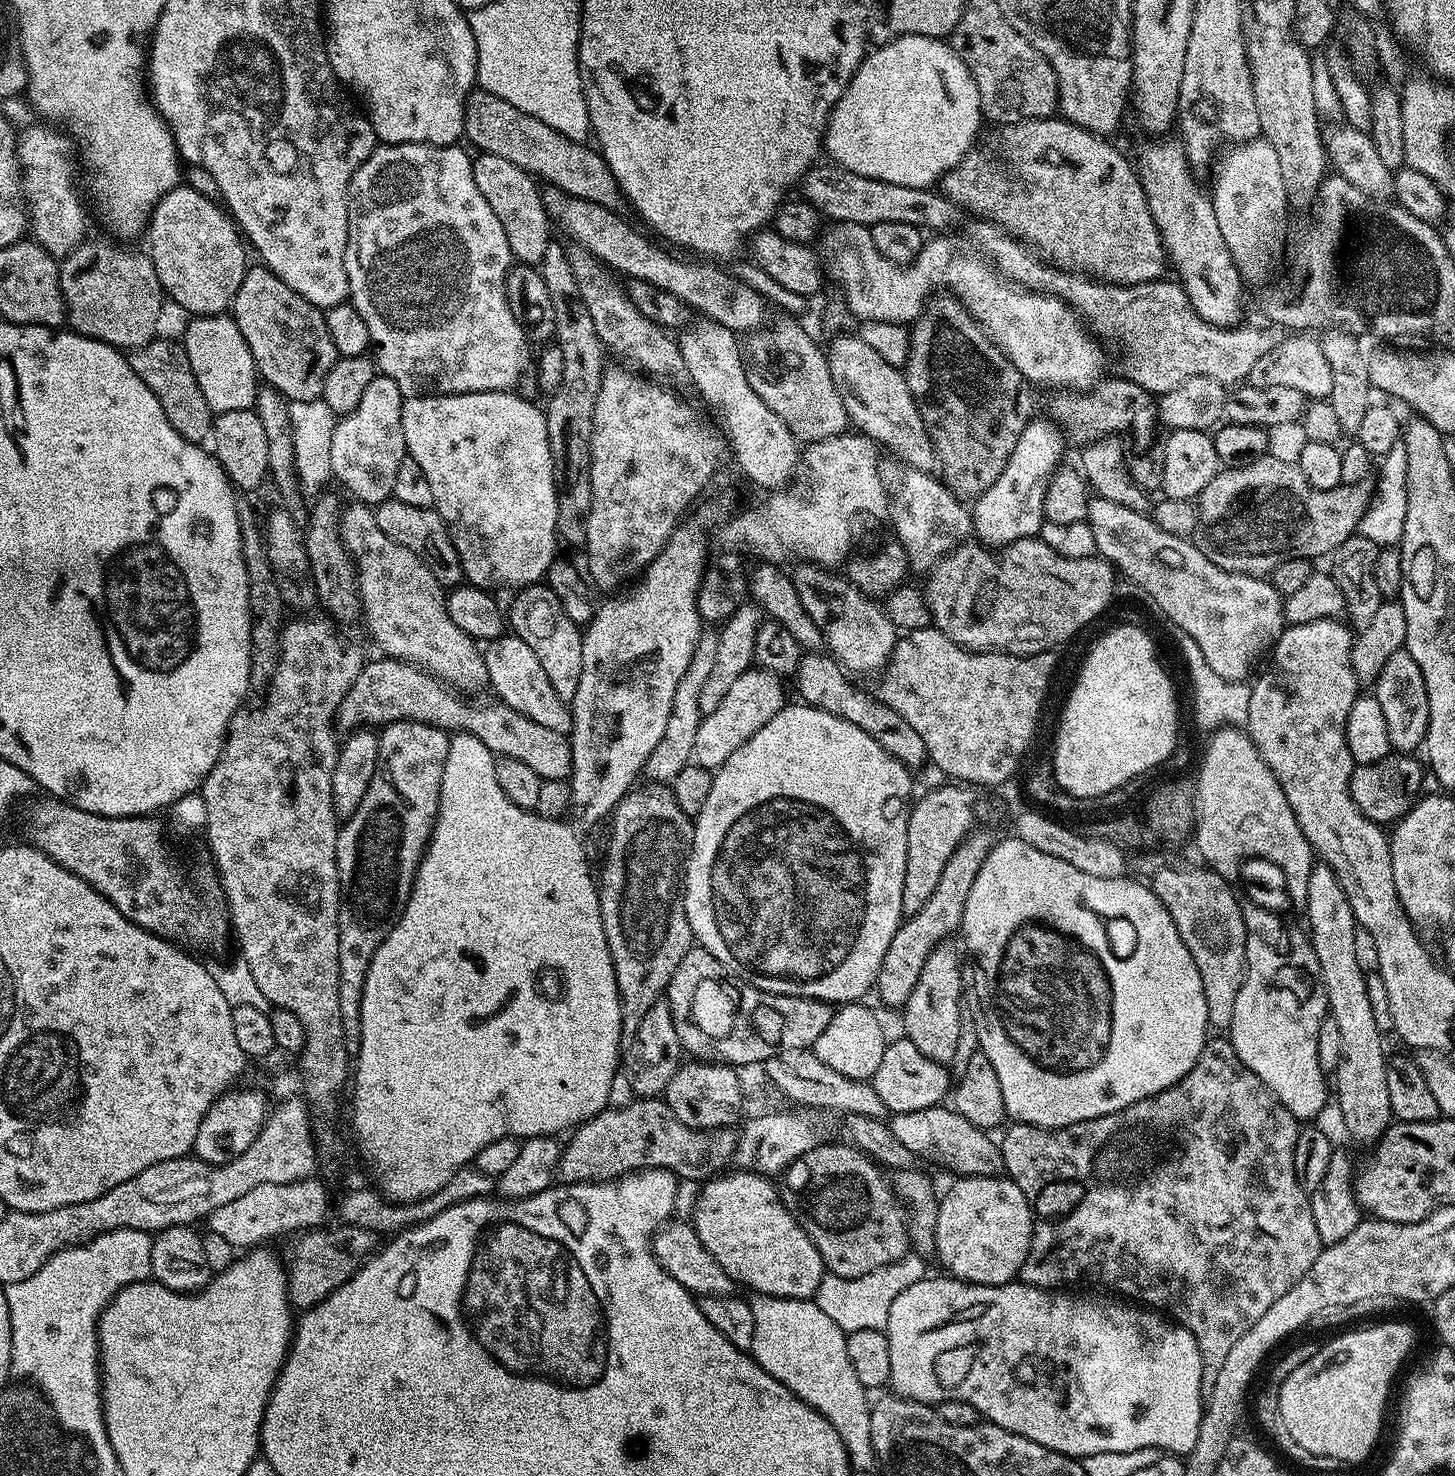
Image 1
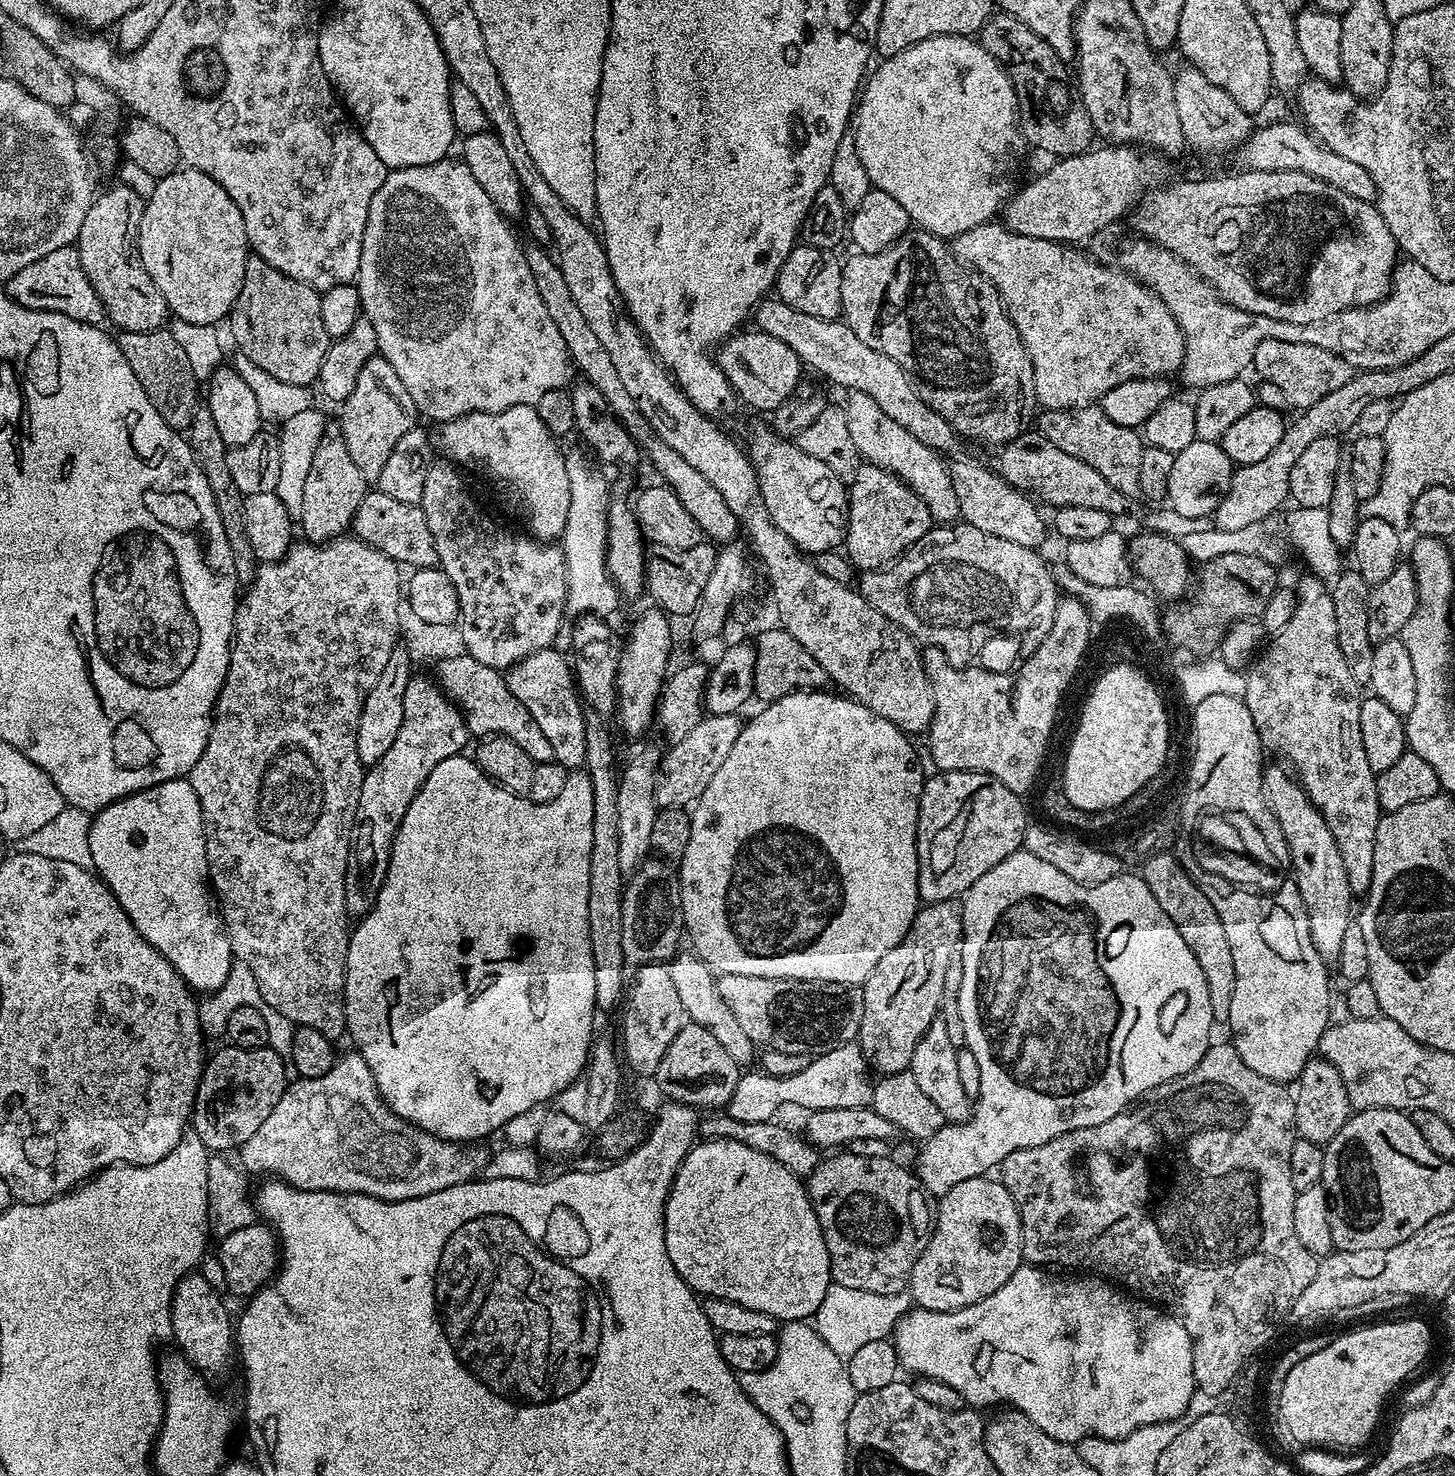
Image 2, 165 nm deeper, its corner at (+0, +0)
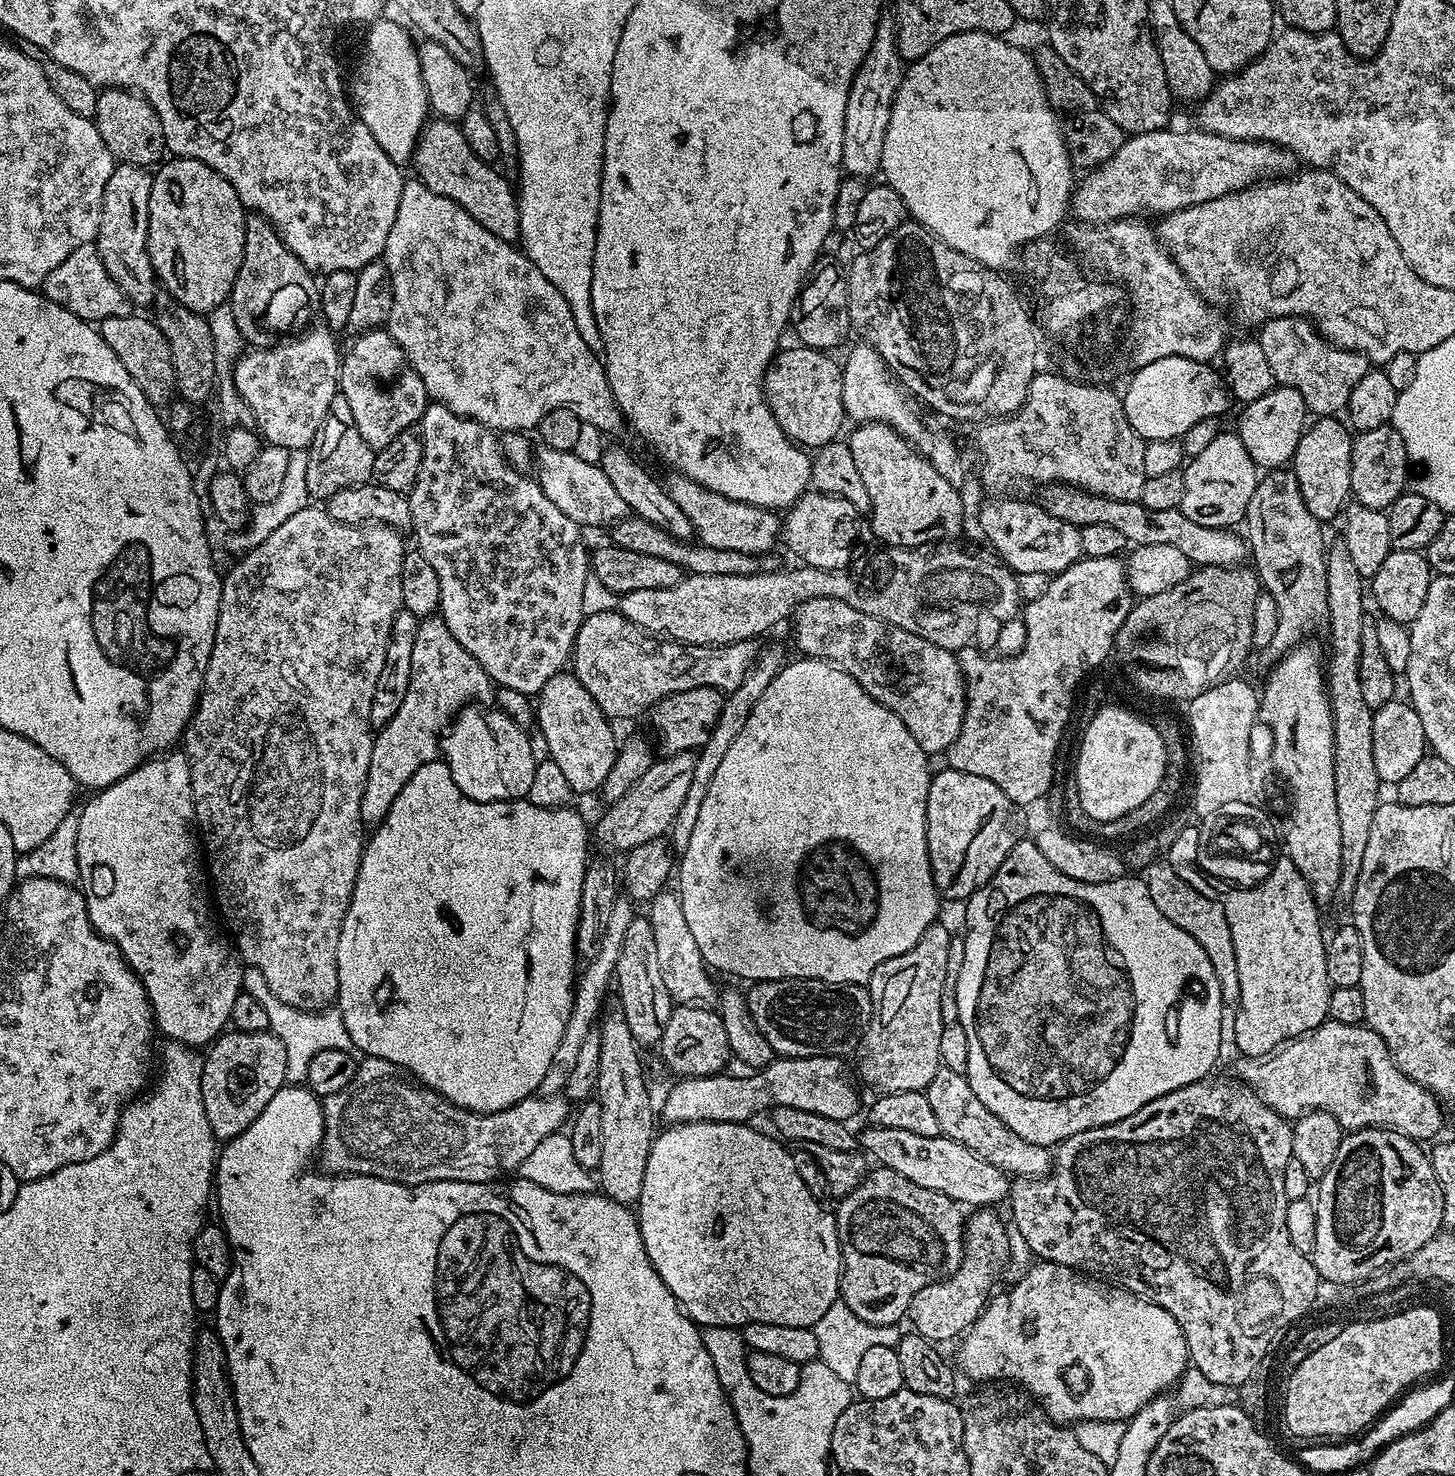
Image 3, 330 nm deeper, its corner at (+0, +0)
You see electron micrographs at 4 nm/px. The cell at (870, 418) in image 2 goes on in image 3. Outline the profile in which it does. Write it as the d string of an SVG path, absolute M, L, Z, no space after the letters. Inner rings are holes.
M863 342L857 345L857 348L842 360L842 402L845 417L853 416L853 421L856 422L890 425L899 436L910 441L927 458L930 466L934 466L934 470L938 470L938 474L942 474L942 478L946 478L950 486L963 489L964 460L960 457L960 450L955 442L946 433L931 428L916 413L917 405L909 399L905 389L894 379L889 365L884 363L884 359L874 349Z

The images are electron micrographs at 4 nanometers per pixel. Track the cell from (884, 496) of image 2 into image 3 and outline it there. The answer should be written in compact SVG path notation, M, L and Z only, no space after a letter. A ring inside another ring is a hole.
M860 422L855 425L852 437L847 437L850 454L854 454L854 466L862 474L866 494L870 494L870 532L892 550L920 550L931 540L944 540L956 536L964 524L964 500L961 489L950 486L934 466L906 438L899 436L888 424Z

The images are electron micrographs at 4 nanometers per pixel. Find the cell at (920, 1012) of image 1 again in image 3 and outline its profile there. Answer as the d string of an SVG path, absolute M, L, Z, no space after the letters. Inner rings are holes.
M941 1066L926 1089L926 1095L934 1115L938 1117L941 1133L978 1154L978 1158L990 1162L990 1166L998 1166L1012 1178L1035 1178L1051 1172L1053 1153L1045 1145L1018 1138L1010 1126L990 1114L990 1110L982 1106L978 1094L974 1094L965 1073Z

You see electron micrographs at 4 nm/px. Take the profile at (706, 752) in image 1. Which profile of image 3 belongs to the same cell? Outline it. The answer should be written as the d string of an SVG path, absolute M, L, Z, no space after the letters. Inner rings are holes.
M679 752L673 756L653 759L650 770L618 798L611 806L603 810L604 817L594 824L594 840L605 848L605 853L620 852L627 854L634 846L642 846L642 842L650 842L654 838L664 836L669 831L678 814L682 801L690 792L690 781L694 778L696 752Z

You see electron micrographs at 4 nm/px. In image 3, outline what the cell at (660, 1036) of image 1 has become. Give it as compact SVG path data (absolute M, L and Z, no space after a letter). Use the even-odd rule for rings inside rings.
M633 915L630 927L626 929L622 954L618 954L618 966L614 973L614 988L620 991L618 1007L626 1014L626 1026L630 1026L630 1034L634 1034L637 1045L659 1045L662 1030L666 1030L666 1022L670 1022L674 1001L662 982L654 931L647 915Z

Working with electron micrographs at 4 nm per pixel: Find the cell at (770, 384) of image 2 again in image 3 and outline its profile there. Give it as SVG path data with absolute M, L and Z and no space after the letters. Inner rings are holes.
M785 347L777 351L772 359L772 365L764 375L764 397L782 430L789 440L803 446L808 450L815 450L837 439L841 435L840 427L846 423L844 403L842 402L842 368L839 363L831 360L827 351L818 348Z

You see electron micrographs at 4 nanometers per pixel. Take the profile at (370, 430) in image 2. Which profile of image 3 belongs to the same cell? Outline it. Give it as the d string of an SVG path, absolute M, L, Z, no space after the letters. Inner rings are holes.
M373 330L370 332L359 333L356 340L349 346L348 352L343 353L340 361L340 383L338 385L339 395L350 402L350 414L354 414L354 426L358 426L358 434L372 447L373 450L379 450L390 446L402 430L418 425L422 434L422 466L418 466L418 478L414 482L411 492L407 493L410 502L410 514L412 515L411 535L416 535L415 547L424 555L426 562L434 566L434 574L438 574L438 590L440 591L440 607L438 615L444 619L450 634L462 642L465 650L470 650L470 654L486 670L486 674L492 680L493 685L518 690L528 697L535 697L542 686L554 678L569 663L572 655L572 647L576 641L576 635L580 629L580 623L584 621L585 615L582 608L582 594L585 593L586 580L590 575L590 552L586 547L584 549L584 540L580 525L574 523L546 494L540 485L536 483L531 475L525 474L521 469L512 467L508 459L504 456L504 449L497 433L493 429L485 428L477 420L471 420L465 416L454 414L446 406L430 403L426 386L422 386L422 378L412 369L412 364L408 361L408 355L394 342L394 338L387 330Z

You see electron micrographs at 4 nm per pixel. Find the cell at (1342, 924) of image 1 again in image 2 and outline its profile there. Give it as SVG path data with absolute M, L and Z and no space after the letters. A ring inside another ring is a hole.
M1265 767L1264 796L1288 843L1287 859L1292 860L1292 868L1296 871L1294 883L1302 894L1302 902L1308 907L1314 950L1318 950L1318 958L1322 958L1324 964L1336 966L1340 962L1346 926L1354 923L1354 893L1350 890L1350 882L1346 882L1346 866L1342 866L1342 854L1338 854L1338 842L1334 842L1334 834L1330 834L1330 826L1326 826L1326 818L1322 818L1314 802L1310 802L1295 775L1284 768Z

